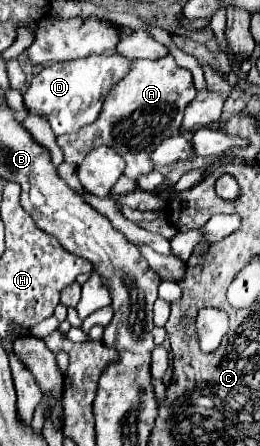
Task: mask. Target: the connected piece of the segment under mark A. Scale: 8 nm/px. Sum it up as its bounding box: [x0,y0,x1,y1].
[58,55,196,179]

